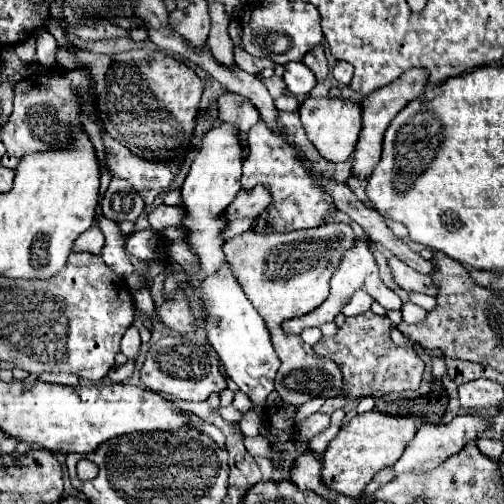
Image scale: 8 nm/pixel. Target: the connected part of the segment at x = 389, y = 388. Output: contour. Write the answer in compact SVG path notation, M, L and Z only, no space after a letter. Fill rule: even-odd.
M364 312L360 316L346 318L346 322L336 330L334 336L322 336L312 346L318 356L328 356L338 364L338 368L342 370L342 390L348 400L420 388L424 360L418 356L412 344L394 344L390 338L390 330L392 322L386 316Z

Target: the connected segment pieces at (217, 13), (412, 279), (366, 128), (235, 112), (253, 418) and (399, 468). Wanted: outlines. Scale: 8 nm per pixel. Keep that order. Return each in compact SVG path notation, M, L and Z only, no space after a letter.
M210 2L208 8L210 8L210 18L212 18L212 30L210 30L210 38L208 38L210 52L220 66L234 68L236 66L234 44L232 44L232 38L228 36L230 16L226 14L222 2Z
M396 256L388 260L390 262L390 268L392 268L392 274L394 274L394 280L400 288L404 288L406 292L422 292L422 294L430 294L430 296L436 296L438 294L438 288L436 284L432 282L430 276L426 274L420 274L416 270L412 270L410 266L406 266L402 260L398 260Z
M410 68L406 70L400 78L394 80L394 84L388 84L386 88L380 88L374 92L374 96L366 96L362 102L362 130L360 130L360 138L356 142L356 150L352 156L352 174L360 180L368 178L372 174L372 170L376 168L376 164L380 162L380 154L382 154L382 138L386 128L390 126L390 122L394 120L394 116L414 98L418 98L424 92L426 86L426 72L422 72L422 68Z
M232 92L224 94L218 100L218 120L236 126L240 146L242 146L242 160L246 160L246 156L250 154L248 130L254 124L258 124L258 120L260 120L258 110L254 108L254 104L250 104L246 98L242 98L238 94L232 94Z
M252 410L244 413L243 419L240 422L240 428L244 436L259 435L261 418Z
M462 414L456 416L450 424L422 424L420 430L416 432L414 440L410 442L410 446L404 450L404 454L400 456L400 460L394 464L396 474L402 472L410 472L410 470L430 470L436 468L438 464L442 464L446 458L458 454L470 440L478 438L486 428L490 428L490 420L486 420L484 416L476 416L476 414Z

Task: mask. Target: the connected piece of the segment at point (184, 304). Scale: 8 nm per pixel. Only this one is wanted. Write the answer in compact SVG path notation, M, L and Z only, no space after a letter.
M176 294L174 300L164 302L158 308L158 316L160 316L162 324L166 324L168 328L174 328L174 330L178 330L182 334L196 330L196 320L192 318L188 300L182 294Z

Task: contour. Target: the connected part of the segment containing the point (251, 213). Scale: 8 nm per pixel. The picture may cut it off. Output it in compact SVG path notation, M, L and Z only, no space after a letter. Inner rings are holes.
M254 186L252 190L240 190L230 208L226 210L226 220L232 222L236 218L256 218L260 216L268 204L272 202L270 190L266 186Z

